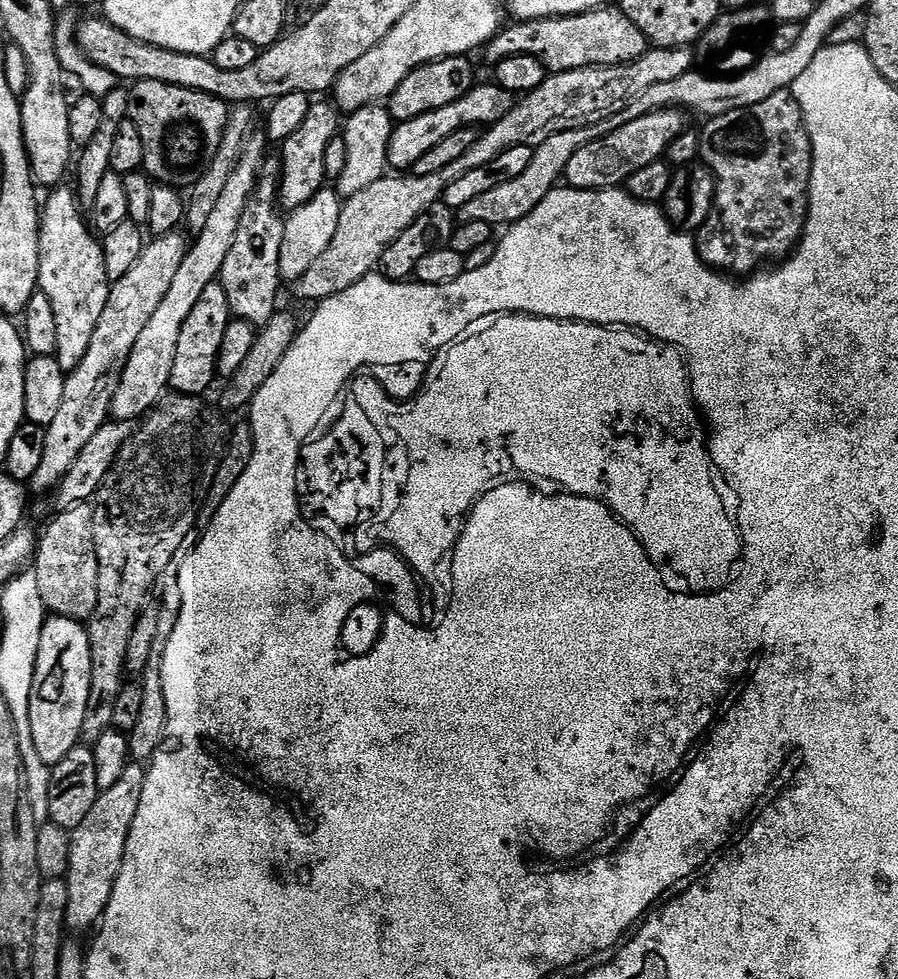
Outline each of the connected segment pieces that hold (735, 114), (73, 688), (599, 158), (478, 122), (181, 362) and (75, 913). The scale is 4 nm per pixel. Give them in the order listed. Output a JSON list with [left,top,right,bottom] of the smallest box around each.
[[695,90,812,278],[30,615,90,766],[563,108,685,192],[388,82,514,170],[170,282,234,397],[65,762,147,931]]

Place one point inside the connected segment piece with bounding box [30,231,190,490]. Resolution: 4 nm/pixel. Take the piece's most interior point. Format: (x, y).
(87, 401)

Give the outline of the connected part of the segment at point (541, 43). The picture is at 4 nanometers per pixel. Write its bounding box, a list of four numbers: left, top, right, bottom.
[486,6,650,73]

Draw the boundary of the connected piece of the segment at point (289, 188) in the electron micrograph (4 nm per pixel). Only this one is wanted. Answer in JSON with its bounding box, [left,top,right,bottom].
[278,102,342,210]

